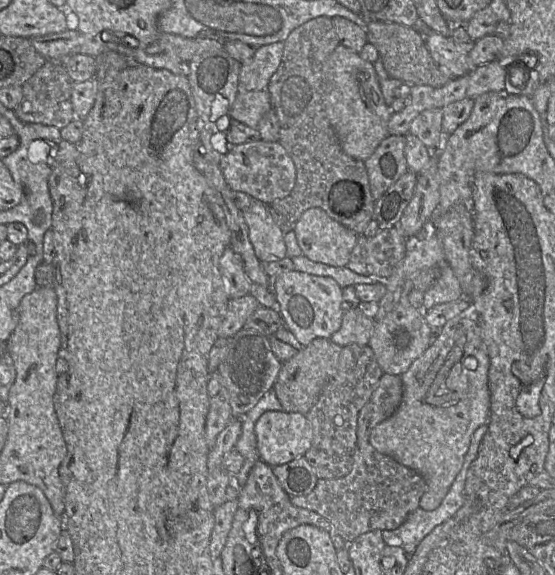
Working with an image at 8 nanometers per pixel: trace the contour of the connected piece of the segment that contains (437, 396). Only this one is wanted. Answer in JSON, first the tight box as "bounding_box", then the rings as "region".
{"bounding_box":[370,314,489,511],"region":[[[465,314],[449,320],[440,328],[437,339],[400,376],[403,395],[396,412],[376,425],[370,434],[370,443],[377,451],[394,458],[423,476],[427,489],[420,499],[420,507],[427,511],[438,508],[442,503],[463,467],[473,433],[488,421],[489,366],[489,356],[474,316]]]}

